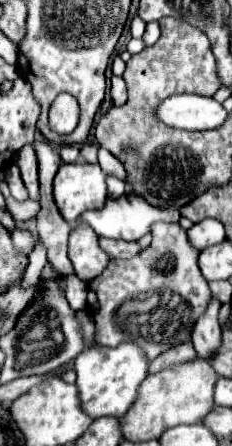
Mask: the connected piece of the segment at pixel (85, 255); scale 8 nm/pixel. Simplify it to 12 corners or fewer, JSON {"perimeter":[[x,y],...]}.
{"perimeter":[[71,230],[69,258],[83,282],[99,276],[109,256],[95,230]]}

